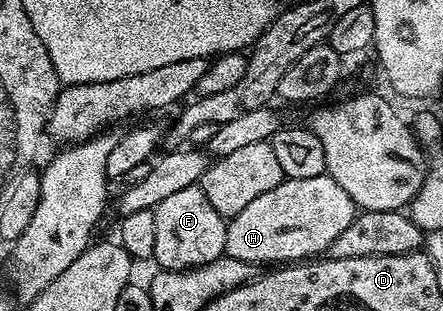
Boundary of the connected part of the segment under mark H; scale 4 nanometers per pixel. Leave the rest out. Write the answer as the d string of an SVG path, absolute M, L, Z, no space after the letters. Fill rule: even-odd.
M327 173L318 177L285 179L270 189L270 193L262 193L262 197L250 201L242 213L227 220L224 255L253 265L291 265L308 261L323 256L357 214L358 208L350 193Z

